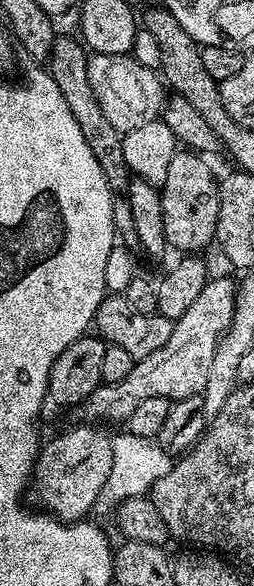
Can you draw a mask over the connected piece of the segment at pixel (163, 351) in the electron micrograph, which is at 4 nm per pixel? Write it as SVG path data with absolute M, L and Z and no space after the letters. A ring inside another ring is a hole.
M226 276L207 279L196 302L192 302L186 313L180 314L180 318L174 321L172 338L168 338L160 350L148 354L148 358L136 360L128 378L102 384L92 390L90 397L80 406L80 412L86 415L83 417L90 422L121 425L132 418L136 406L141 406L148 398L168 398L173 402L201 396L208 382L208 370L212 367L212 354L216 354L218 339L226 333L232 322L237 293L235 281L230 281Z

